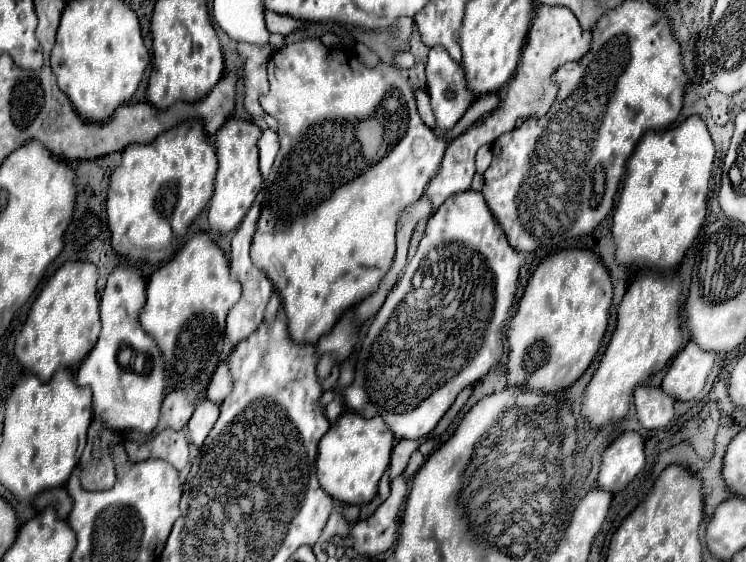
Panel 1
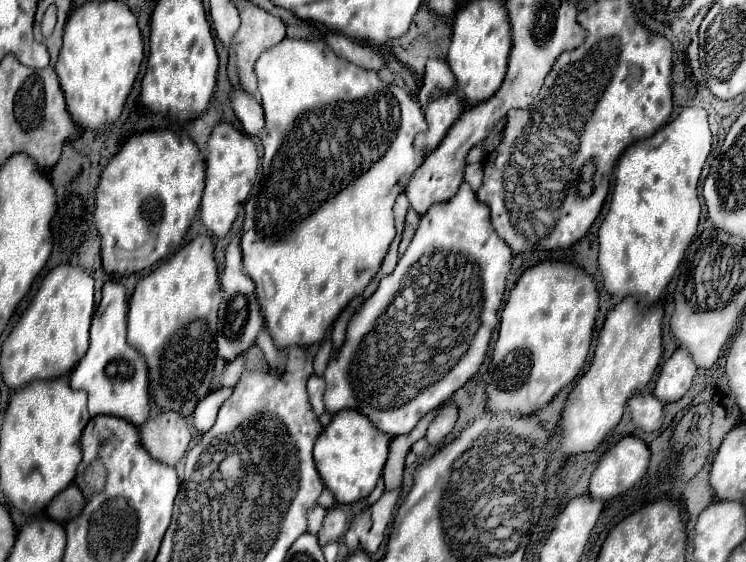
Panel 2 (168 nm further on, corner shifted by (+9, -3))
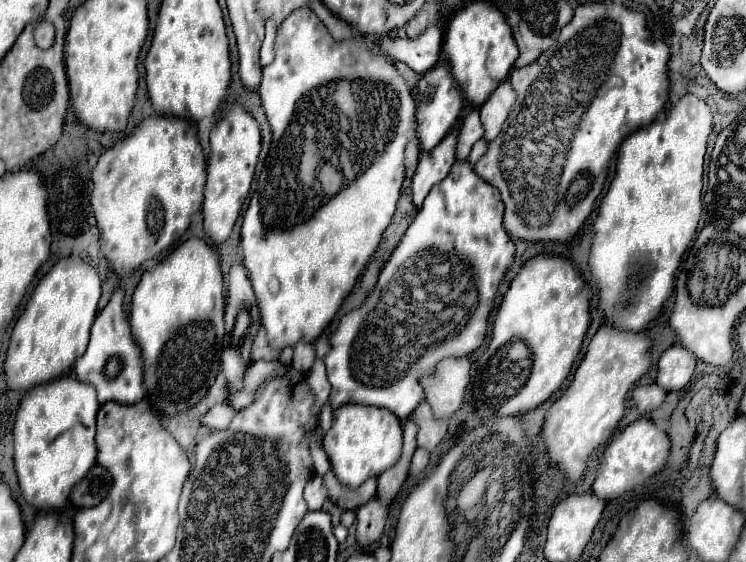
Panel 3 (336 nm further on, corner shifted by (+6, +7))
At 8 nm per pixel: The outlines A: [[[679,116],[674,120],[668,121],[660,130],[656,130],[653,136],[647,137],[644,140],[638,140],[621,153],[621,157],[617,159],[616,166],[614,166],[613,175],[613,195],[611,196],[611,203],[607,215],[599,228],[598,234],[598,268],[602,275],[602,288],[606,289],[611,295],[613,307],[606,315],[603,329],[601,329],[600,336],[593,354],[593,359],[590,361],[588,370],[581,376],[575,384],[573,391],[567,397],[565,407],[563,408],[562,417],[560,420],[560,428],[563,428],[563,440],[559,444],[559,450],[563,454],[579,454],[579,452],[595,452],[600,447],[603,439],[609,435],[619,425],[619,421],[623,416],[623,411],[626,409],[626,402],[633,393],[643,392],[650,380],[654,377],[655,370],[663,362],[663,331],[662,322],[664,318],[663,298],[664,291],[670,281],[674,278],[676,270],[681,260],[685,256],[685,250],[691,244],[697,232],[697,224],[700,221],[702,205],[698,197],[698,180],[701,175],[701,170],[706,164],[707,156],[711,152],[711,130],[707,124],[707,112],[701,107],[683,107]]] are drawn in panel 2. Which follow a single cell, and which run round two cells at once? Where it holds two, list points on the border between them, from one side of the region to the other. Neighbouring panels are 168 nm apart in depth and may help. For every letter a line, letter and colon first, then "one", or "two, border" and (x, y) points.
A: two, border (660, 302), (653, 302), (644, 306), (632, 295), (627, 295), (613, 304)

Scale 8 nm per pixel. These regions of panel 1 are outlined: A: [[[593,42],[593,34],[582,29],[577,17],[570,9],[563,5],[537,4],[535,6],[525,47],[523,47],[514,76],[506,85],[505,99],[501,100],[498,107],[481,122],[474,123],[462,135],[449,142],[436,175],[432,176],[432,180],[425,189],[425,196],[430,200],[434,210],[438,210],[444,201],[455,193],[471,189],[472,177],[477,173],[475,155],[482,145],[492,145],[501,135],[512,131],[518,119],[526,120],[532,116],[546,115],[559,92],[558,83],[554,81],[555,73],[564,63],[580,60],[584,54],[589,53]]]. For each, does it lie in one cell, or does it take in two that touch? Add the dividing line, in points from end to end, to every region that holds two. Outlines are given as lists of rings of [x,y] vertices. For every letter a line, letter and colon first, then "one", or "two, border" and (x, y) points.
A: one

